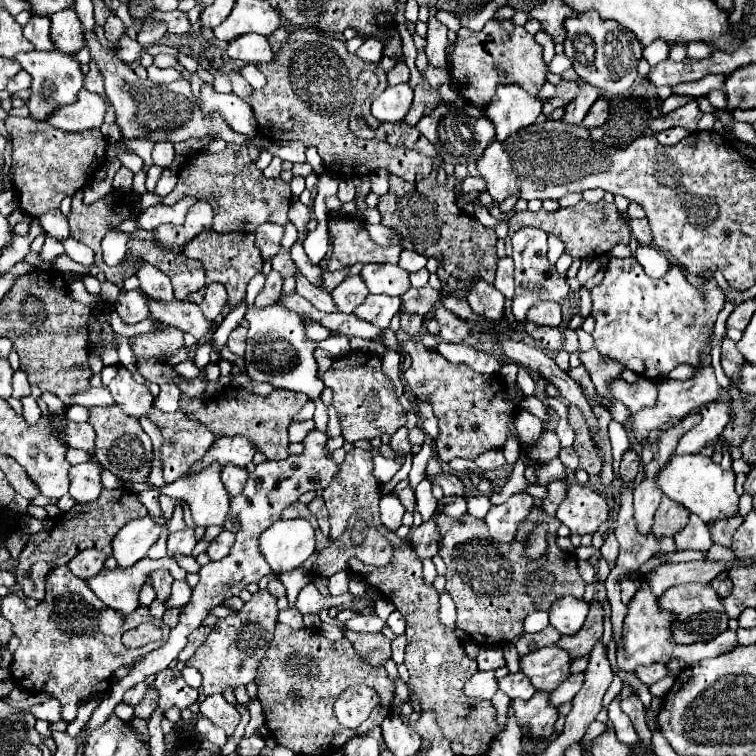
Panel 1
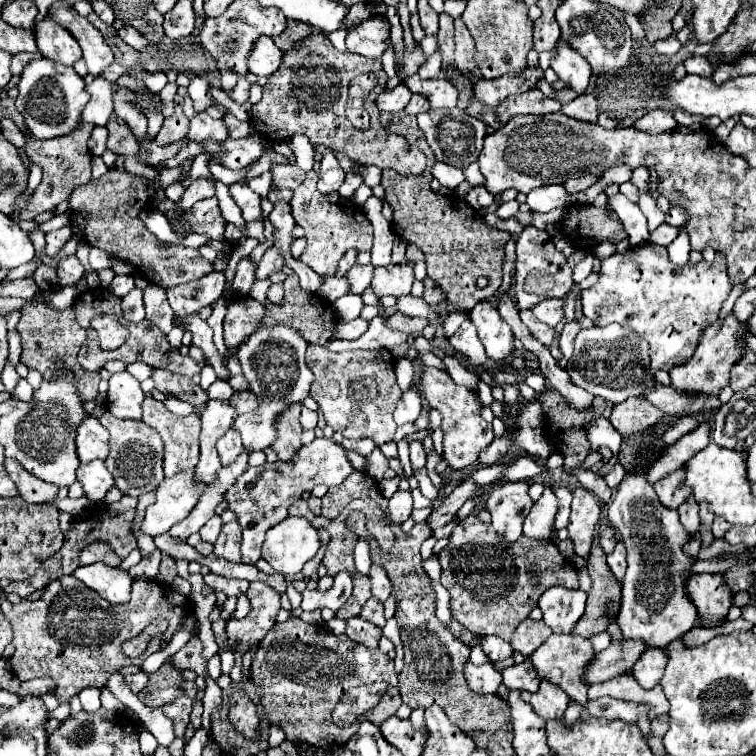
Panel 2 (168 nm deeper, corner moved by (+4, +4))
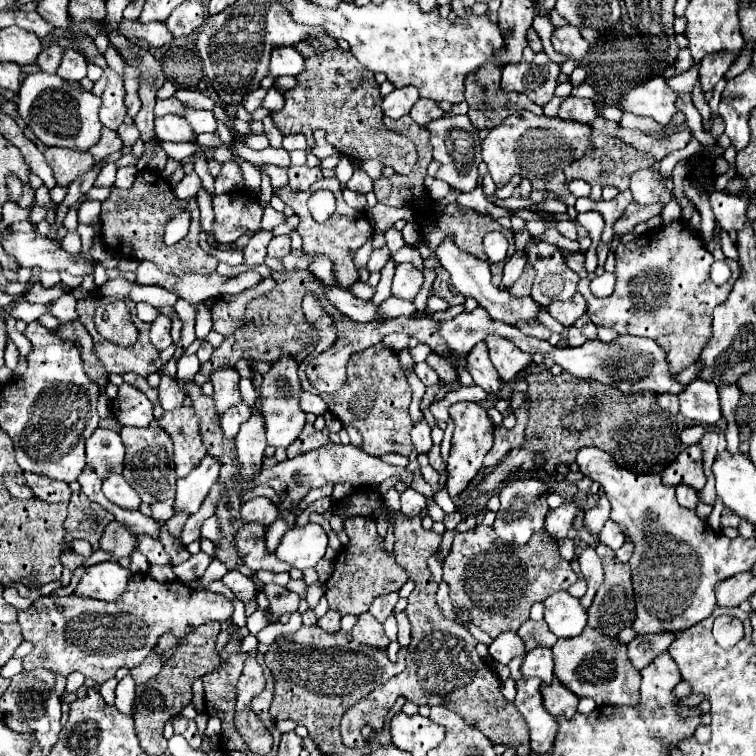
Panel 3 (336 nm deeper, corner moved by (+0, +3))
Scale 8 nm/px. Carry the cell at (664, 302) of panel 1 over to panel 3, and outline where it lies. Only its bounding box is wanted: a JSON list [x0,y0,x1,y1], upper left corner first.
[586,220,740,374]

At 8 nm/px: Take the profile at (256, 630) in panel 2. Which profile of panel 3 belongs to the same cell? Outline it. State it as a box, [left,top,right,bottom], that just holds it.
[264,584,300,618]

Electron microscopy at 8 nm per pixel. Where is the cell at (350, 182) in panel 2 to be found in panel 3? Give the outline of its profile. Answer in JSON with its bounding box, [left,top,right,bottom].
[346,168,372,194]

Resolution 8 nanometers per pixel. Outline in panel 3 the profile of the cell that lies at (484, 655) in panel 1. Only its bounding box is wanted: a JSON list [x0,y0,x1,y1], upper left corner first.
[488,632,524,664]

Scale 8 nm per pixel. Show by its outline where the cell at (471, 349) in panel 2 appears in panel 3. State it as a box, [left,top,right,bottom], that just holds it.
[468,342,502,398]

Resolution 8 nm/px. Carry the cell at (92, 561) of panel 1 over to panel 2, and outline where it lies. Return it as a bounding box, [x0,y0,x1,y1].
[80,543,120,567]

